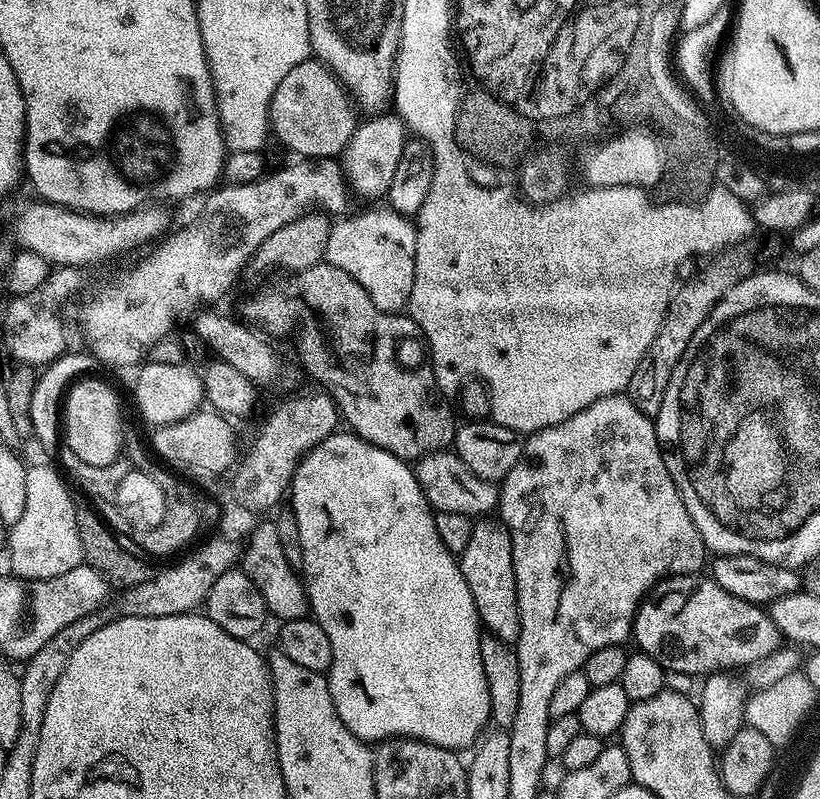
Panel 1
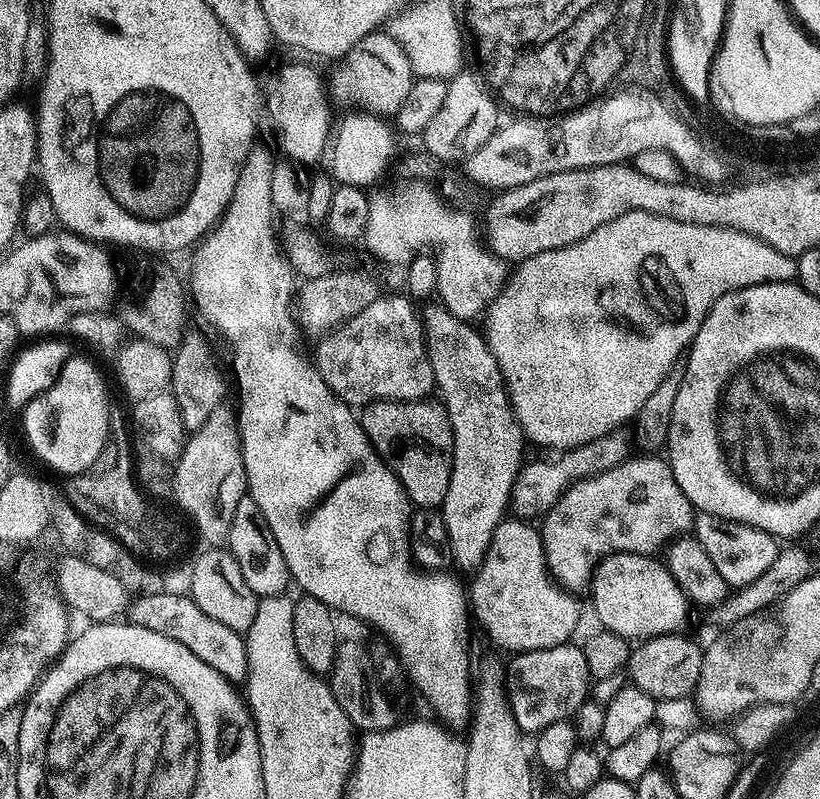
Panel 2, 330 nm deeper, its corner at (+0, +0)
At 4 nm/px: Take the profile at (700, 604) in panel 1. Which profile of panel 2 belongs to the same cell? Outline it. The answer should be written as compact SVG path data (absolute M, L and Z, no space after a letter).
M615 552L612 556L600 561L592 573L590 593L592 592L592 608L600 619L601 629L618 634L629 642L643 642L655 636L670 636L685 631L684 623L688 620L690 601L683 590L676 585L667 563L655 555L643 556L637 552Z

